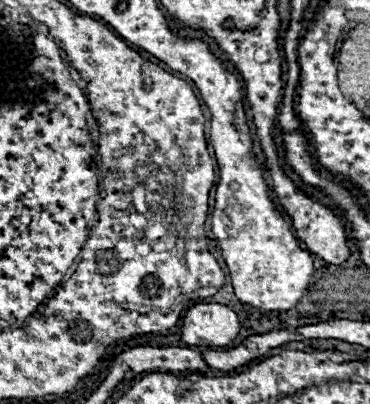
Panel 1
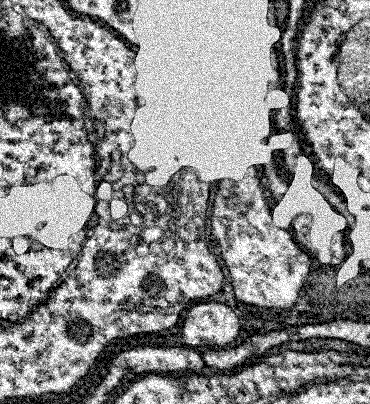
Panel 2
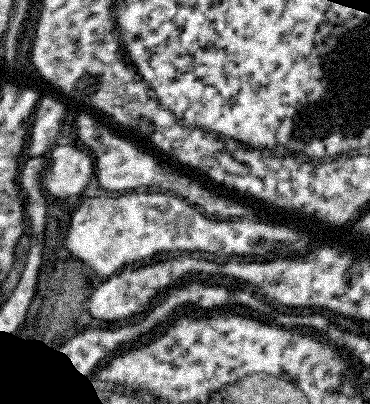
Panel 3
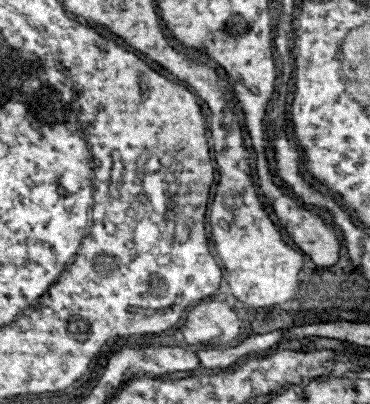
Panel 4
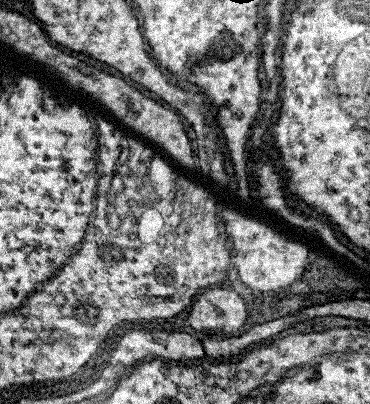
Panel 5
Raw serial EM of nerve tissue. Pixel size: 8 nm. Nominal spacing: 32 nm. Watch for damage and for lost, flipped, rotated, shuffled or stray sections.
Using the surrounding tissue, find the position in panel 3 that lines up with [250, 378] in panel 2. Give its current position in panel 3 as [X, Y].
[4, 193]

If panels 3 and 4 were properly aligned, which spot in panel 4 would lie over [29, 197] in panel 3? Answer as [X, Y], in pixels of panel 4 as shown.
[248, 353]

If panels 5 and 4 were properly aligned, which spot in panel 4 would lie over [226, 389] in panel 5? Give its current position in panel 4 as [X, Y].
[222, 396]

